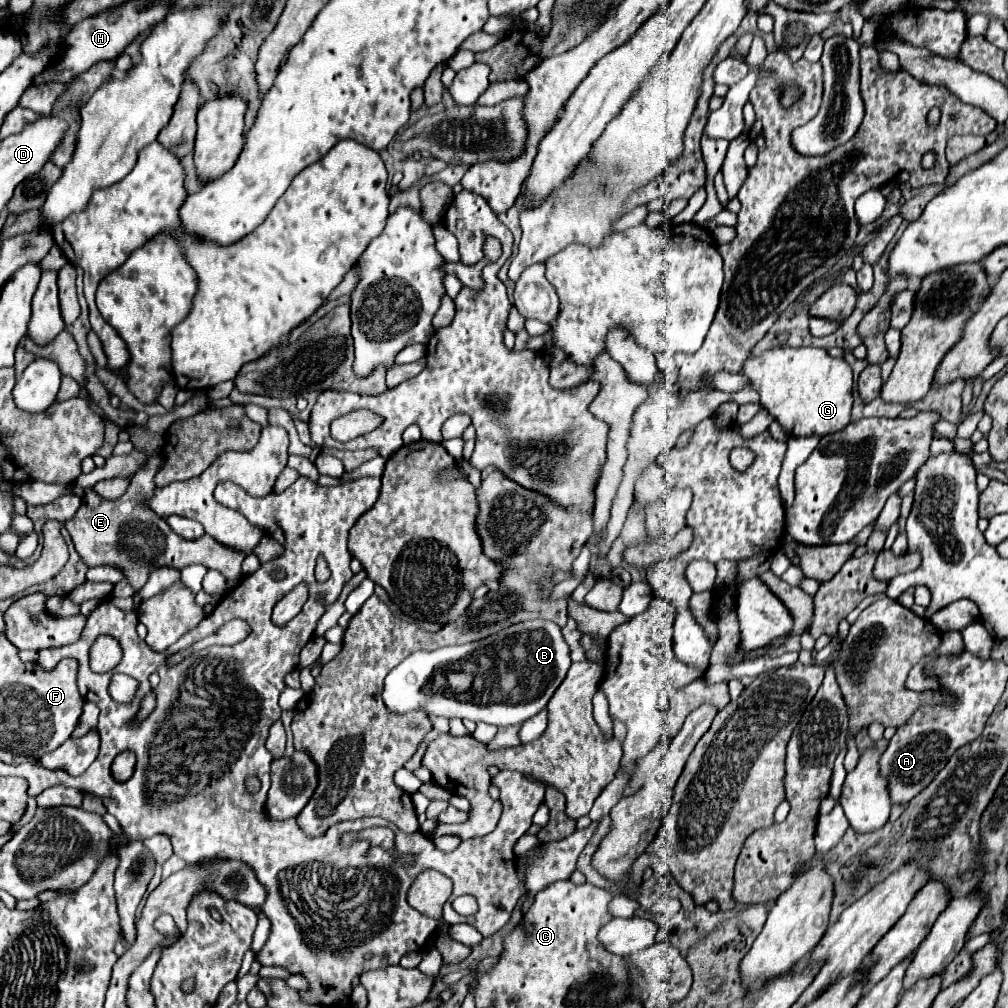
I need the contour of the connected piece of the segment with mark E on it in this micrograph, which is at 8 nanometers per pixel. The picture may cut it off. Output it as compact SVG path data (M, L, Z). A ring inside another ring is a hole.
M152 456L144 470L140 470L132 480L128 490L118 500L104 500L96 496L96 492L86 490L84 502L76 516L66 524L72 542L82 556L84 564L90 568L94 566L116 566L122 568L128 576L128 582L132 588L140 590L142 584L148 580L148 570L158 566L174 566L178 570L190 566L190 564L204 564L212 570L218 570L226 580L238 578L242 560L246 558L246 552L238 552L234 548L226 548L224 544L218 544L212 536L204 534L200 540L180 540L176 532L160 516L156 516L150 508L144 508L144 500L152 496L154 492L154 476L160 470L162 458Z

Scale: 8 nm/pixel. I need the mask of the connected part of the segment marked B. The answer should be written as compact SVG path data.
M530 620L504 628L498 634L492 634L472 644L450 646L432 652L416 652L408 656L386 676L386 688L382 698L392 712L424 710L430 716L460 720L468 718L472 722L512 726L522 724L528 718L536 716L540 710L544 710L556 688L566 678L570 662L570 646L564 642L560 628L556 624L550 624L548 620Z

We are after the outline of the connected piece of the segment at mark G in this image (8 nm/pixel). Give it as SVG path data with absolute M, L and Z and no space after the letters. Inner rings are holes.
M770 348L760 356L748 356L740 370L752 390L760 394L760 404L786 428L790 436L832 434L850 422L852 410L852 370L844 358L830 358L822 348Z

